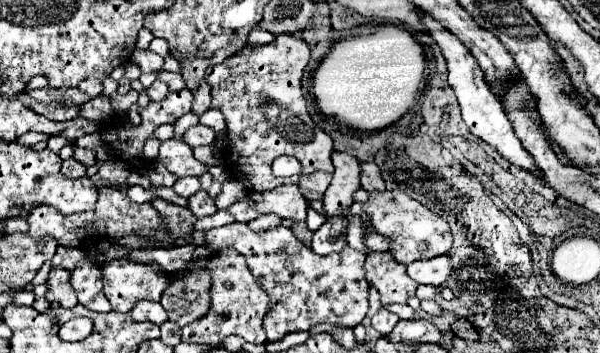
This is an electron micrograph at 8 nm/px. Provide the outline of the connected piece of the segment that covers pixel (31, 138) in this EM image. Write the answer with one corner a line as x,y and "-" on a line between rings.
29,131
28,133
25,133
17,138
16,141
21,145
32,146
41,141
46,142
48,138
49,136
46,134

